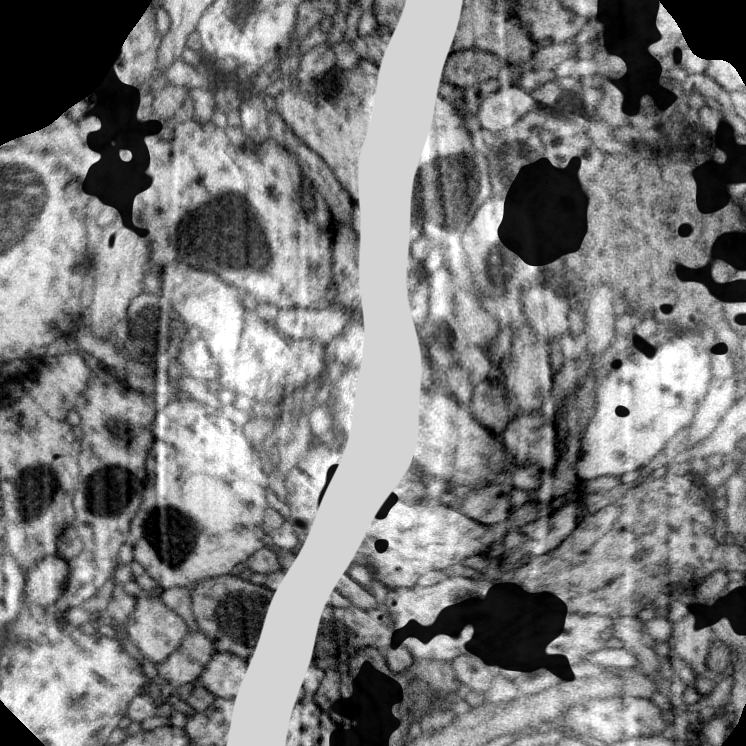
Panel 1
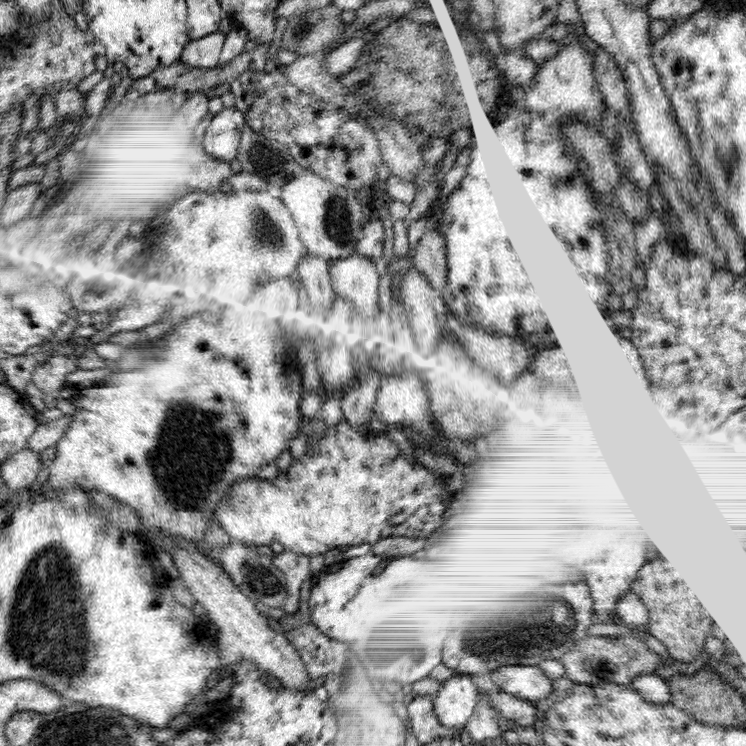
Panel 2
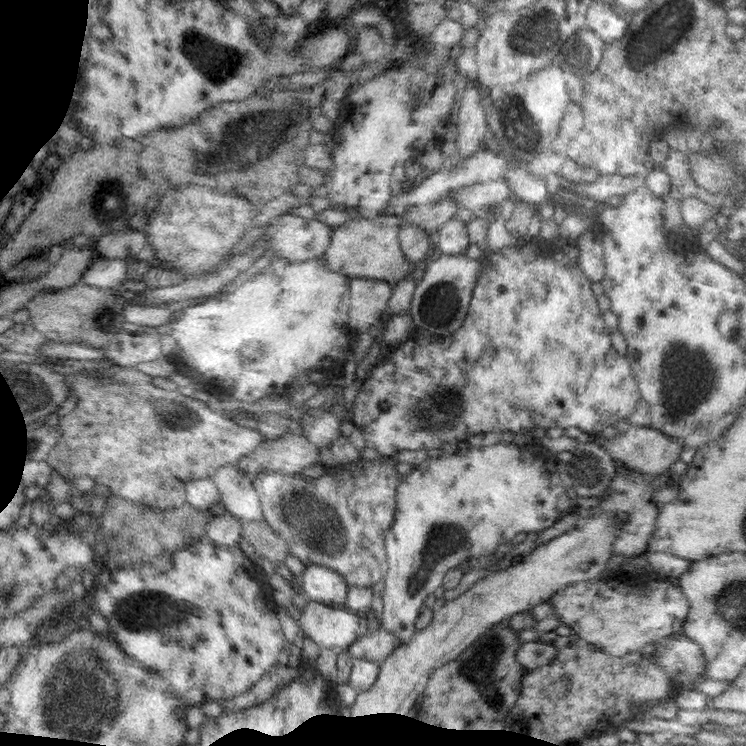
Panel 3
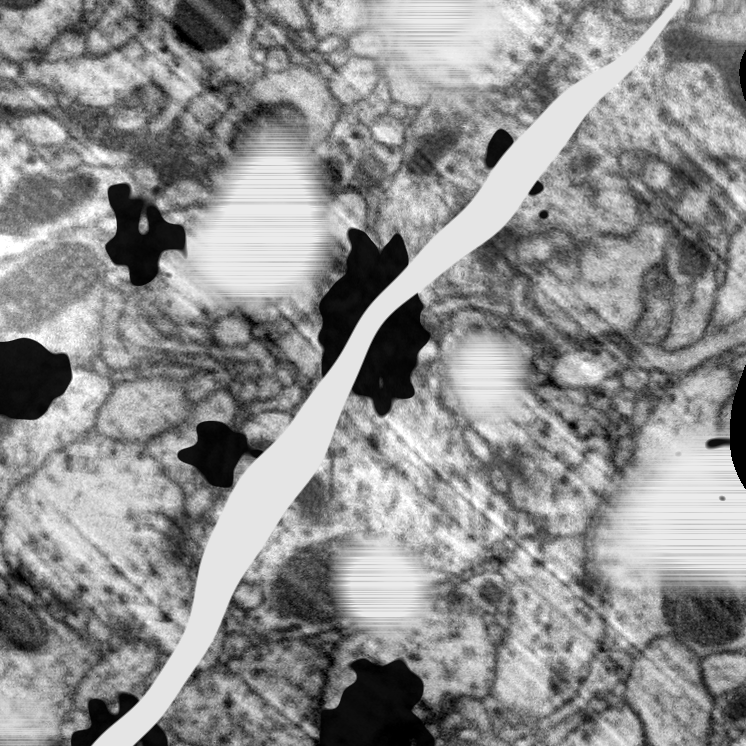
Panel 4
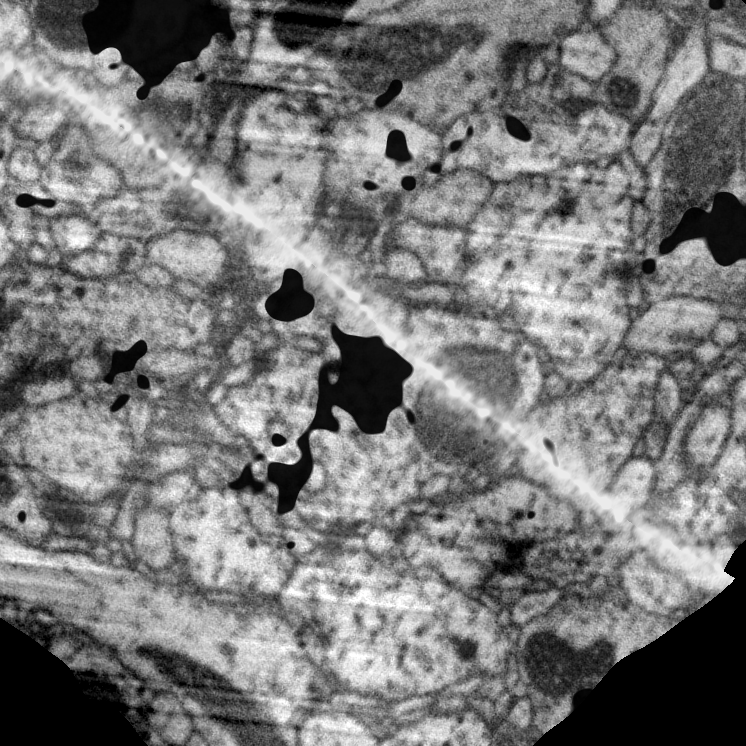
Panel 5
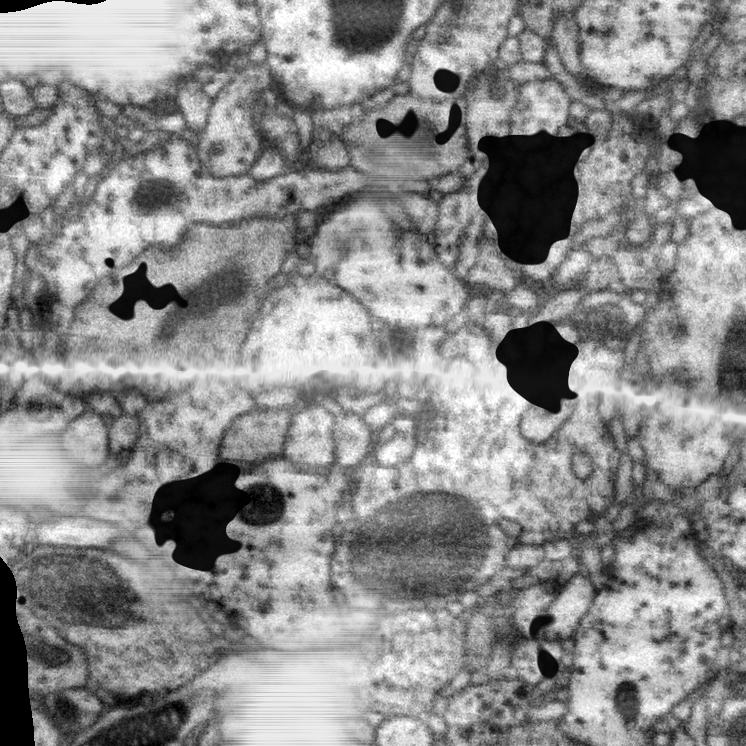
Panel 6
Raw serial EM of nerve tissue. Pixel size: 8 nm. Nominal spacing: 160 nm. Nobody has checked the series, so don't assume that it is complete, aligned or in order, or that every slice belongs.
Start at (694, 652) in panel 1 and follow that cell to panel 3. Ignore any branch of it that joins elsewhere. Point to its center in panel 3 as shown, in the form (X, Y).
(106, 274)

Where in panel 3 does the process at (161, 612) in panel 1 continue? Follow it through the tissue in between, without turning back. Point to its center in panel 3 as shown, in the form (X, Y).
(336, 628)

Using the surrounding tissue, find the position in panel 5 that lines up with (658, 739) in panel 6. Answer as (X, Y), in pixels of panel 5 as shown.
(486, 707)

